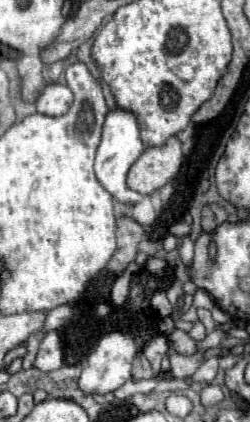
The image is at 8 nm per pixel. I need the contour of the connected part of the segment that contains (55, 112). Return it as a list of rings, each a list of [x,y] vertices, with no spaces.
[[[48,83],[45,90],[39,94],[39,98],[34,103],[36,111],[47,116],[61,116],[71,108],[73,94],[69,92],[69,87],[65,83]]]

